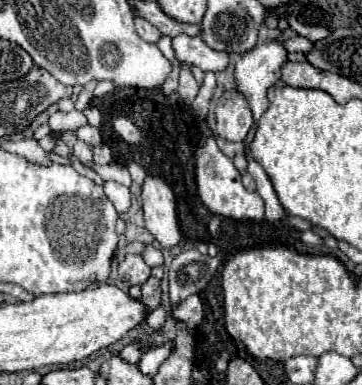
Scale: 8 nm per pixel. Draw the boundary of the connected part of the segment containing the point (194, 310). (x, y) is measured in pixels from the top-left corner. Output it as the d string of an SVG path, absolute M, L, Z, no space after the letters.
M199 295L187 297L183 303L171 309L173 317L179 321L185 321L191 331L195 331L203 320L203 302Z

